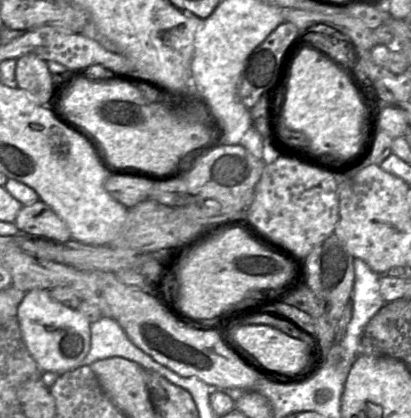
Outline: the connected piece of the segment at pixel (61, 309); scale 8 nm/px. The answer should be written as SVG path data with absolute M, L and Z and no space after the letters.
M49 290L27 291L18 307L17 319L27 349L42 371L64 374L78 368L89 352L91 323L78 309L54 300Z

